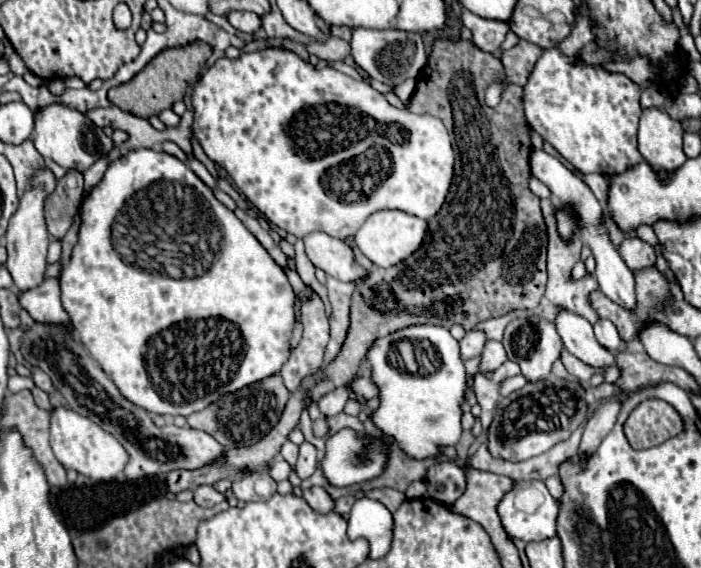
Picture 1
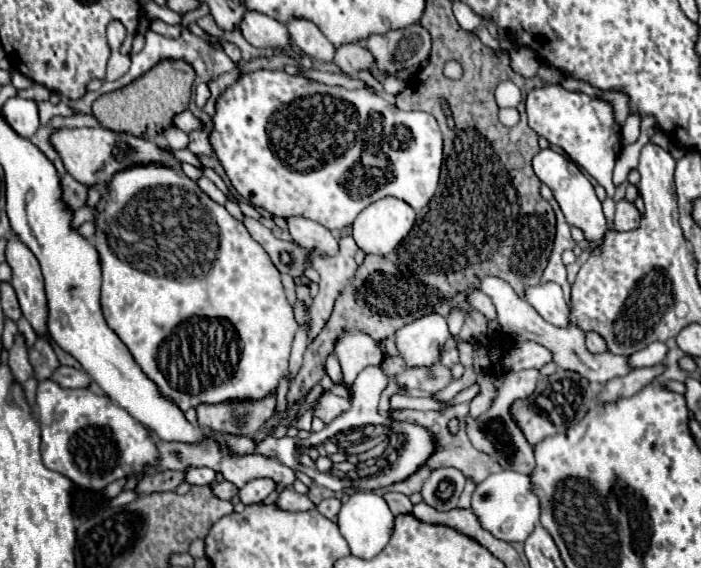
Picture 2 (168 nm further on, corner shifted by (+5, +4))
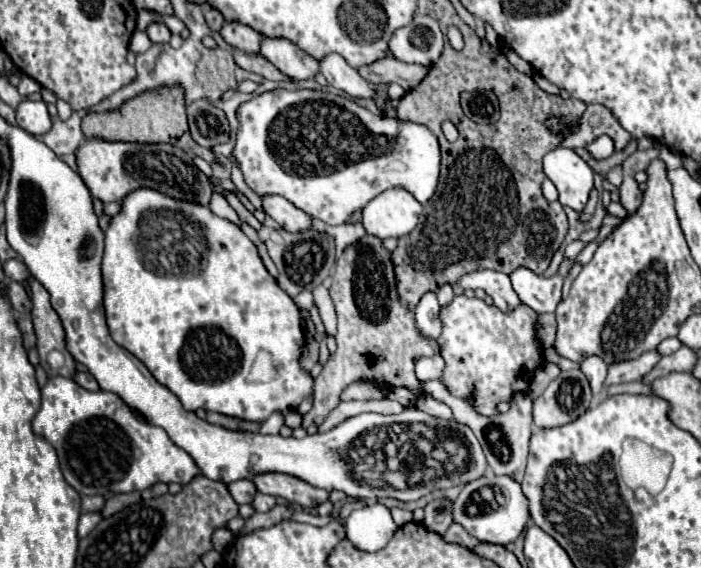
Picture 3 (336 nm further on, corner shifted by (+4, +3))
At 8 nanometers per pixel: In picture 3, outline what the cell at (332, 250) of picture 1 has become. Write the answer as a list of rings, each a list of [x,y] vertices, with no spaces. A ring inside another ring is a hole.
[[[266,196],[262,198],[262,204],[264,204],[264,212],[268,212],[268,216],[272,216],[286,232],[298,234],[312,230],[312,218],[306,212],[298,210],[294,204],[290,204],[286,198]]]

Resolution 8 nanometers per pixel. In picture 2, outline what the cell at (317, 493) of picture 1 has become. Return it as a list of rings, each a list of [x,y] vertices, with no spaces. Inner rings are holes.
[[[283,489],[275,501],[275,507],[281,511],[309,511],[315,505],[309,501],[307,495],[297,493],[295,489]]]

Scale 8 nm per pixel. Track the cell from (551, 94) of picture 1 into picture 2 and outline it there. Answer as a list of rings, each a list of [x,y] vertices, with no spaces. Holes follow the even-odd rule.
[[[547,83],[527,95],[527,115],[529,127],[537,131],[539,137],[545,137],[551,145],[559,145],[581,169],[605,187],[608,197],[615,195],[616,187],[611,175],[621,153],[621,127],[615,123],[609,103],[585,93],[569,93],[561,85]]]

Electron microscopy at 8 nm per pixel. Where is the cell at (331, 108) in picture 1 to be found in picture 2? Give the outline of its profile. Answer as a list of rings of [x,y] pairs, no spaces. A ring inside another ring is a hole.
[[[253,71],[247,73],[243,77],[239,77],[235,81],[235,85],[231,85],[217,101],[217,111],[213,115],[213,133],[211,133],[211,145],[215,149],[217,159],[221,161],[227,177],[231,179],[237,195],[245,201],[249,201],[255,207],[263,207],[265,211],[269,211],[271,215],[279,215],[283,219],[291,217],[291,215],[301,215],[307,219],[313,219],[317,223],[321,223],[323,227],[331,229],[331,231],[339,231],[347,225],[351,225],[355,221],[355,217],[373,201],[393,195],[397,199],[403,199],[405,203],[409,203],[415,211],[423,209],[439,183],[439,173],[441,173],[441,161],[443,161],[443,139],[441,139],[441,131],[439,125],[435,121],[433,115],[423,113],[423,111],[401,111],[395,105],[389,105],[385,99],[381,99],[379,95],[367,91],[367,89],[357,89],[357,91],[349,91],[345,87],[327,87],[297,75],[287,75],[283,71]]]

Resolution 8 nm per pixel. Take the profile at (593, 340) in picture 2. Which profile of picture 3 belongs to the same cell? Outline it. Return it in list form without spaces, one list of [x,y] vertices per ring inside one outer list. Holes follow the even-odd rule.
[[[588,356],[588,358],[584,358],[580,362],[580,370],[586,374],[586,378],[588,378],[594,394],[598,394],[600,390],[604,390],[602,382],[606,378],[606,368],[608,368],[608,364],[600,356]]]

